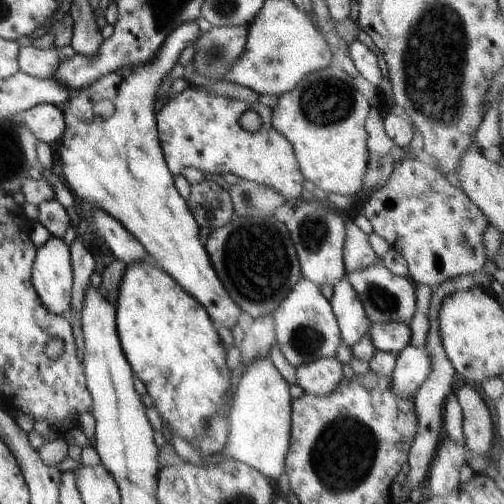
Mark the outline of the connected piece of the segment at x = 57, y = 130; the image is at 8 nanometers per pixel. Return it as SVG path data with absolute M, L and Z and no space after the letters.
M40 104L24 111L22 120L39 143L56 144L66 130L62 109L52 104Z

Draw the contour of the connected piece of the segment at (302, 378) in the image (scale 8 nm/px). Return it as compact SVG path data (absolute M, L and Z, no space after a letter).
M320 358L312 364L296 368L297 386L306 394L326 396L336 390L344 378L341 362L334 358Z

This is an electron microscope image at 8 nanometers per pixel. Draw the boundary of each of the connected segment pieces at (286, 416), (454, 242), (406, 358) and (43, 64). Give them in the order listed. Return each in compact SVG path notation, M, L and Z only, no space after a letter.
M256 358L235 381L234 398L230 406L229 435L224 454L258 470L276 485L285 471L286 454L290 448L292 430L292 397L289 384L282 378L270 358Z
M423 157L398 161L386 184L368 193L366 204L360 213L368 218L374 233L384 238L404 257L410 279L415 284L428 286L431 289L438 288L448 278L480 272L482 266L486 264L488 256L484 250L482 237L489 222L478 206L466 196L463 189L454 187L448 181L447 175L432 167Z
M408 345L396 355L394 372L391 374L392 390L400 398L414 398L420 387L432 373L432 360L426 347Z
M19 47L18 68L32 78L50 78L60 66L61 55L52 49L36 47Z

